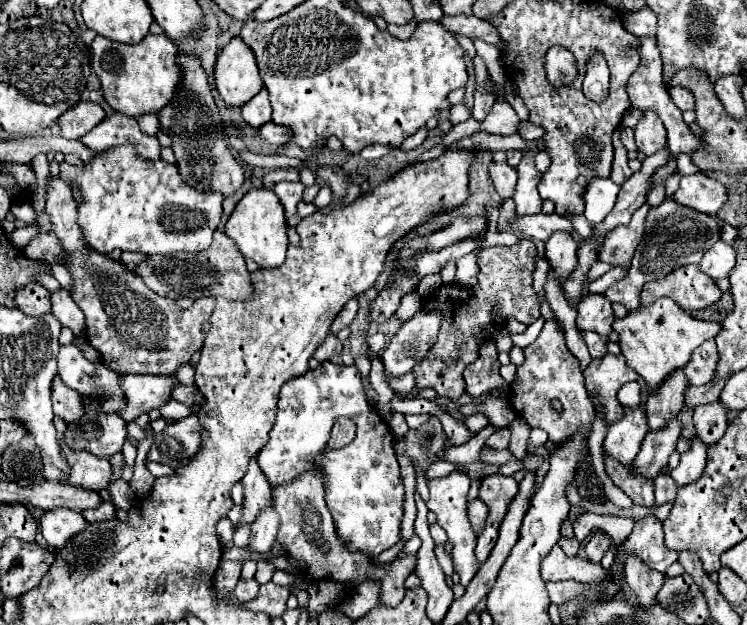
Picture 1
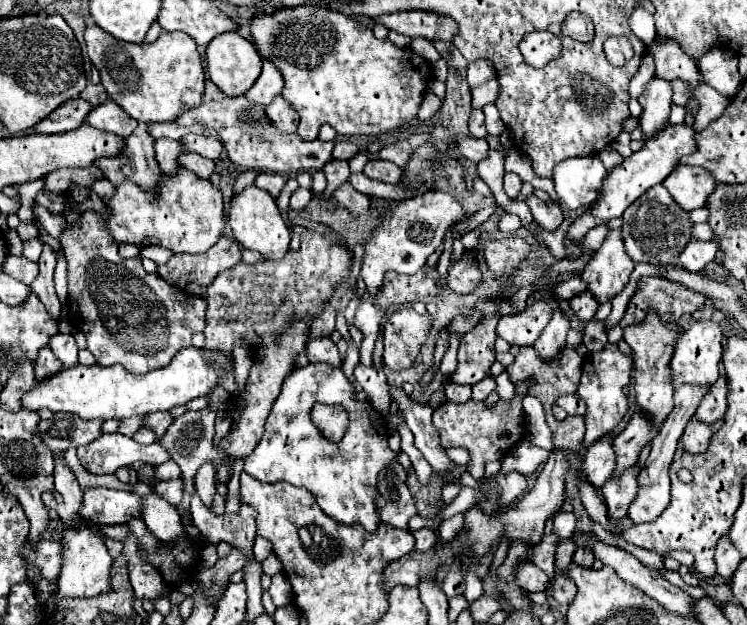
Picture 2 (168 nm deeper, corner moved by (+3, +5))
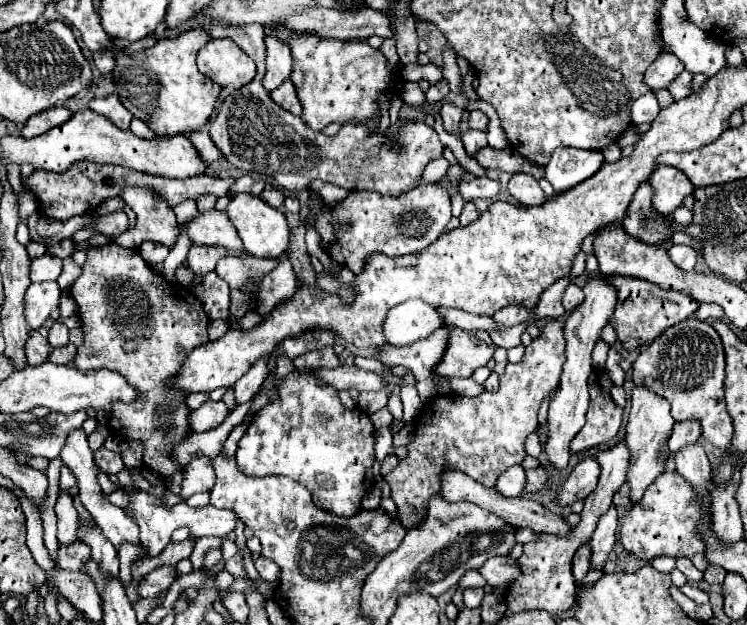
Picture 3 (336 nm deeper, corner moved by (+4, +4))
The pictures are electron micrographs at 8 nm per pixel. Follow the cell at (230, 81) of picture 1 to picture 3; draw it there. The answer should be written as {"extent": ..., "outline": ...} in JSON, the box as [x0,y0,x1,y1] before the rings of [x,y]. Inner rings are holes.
{"extent":[198,38,254,90],"outline":[[[230,38],[210,40],[198,52],[198,70],[222,88],[238,90],[254,80],[254,60]]]}

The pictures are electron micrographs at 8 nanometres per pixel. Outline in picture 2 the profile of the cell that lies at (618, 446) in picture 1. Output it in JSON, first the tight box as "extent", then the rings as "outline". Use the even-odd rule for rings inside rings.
{"extent":[581,435,615,489],"outline":[[[607,435],[595,441],[583,457],[581,473],[585,475],[585,479],[589,479],[589,483],[593,483],[593,487],[599,487],[599,489],[601,489],[601,483],[605,483],[605,479],[611,477],[615,467],[615,453],[611,449],[611,441],[613,441],[613,435]]]}

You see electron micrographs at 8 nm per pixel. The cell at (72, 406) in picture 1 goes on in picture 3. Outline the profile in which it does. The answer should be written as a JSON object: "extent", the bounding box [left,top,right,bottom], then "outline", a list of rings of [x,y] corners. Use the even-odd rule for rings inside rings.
{"extent":[26,332,50,366],"outline":[[[34,332],[28,336],[28,344],[26,344],[26,358],[30,366],[38,366],[42,362],[48,360],[50,354],[50,344],[46,340],[46,336],[42,336],[40,332]]]}

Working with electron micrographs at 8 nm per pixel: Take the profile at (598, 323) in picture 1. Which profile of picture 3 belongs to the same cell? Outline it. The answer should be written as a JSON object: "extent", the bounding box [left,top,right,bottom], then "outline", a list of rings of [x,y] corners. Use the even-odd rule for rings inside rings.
{"extent":[562,284,584,312],"outline":[[[570,284],[568,288],[566,288],[566,292],[564,292],[564,298],[562,298],[562,306],[566,308],[566,312],[572,312],[578,304],[582,304],[584,302],[584,292],[582,292],[582,288],[580,286],[576,286],[576,284]]]}

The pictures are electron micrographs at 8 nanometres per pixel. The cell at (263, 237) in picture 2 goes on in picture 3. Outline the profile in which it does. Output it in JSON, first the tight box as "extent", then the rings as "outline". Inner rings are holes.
{"extent":[226,194,288,258],"outline":[[[236,194],[228,208],[226,208],[230,222],[234,224],[234,228],[238,230],[238,236],[244,244],[244,250],[252,256],[258,258],[280,258],[286,250],[288,250],[288,224],[286,218],[280,210],[272,208],[268,202],[264,202],[260,196],[252,196],[252,194]]]}

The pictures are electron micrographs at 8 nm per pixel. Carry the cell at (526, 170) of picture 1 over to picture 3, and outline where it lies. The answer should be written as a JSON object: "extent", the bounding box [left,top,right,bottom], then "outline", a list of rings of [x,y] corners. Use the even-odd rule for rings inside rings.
{"extent":[460,178,500,200],"outline":[[[476,178],[470,184],[460,184],[460,194],[464,196],[464,200],[492,198],[498,192],[500,192],[500,184],[496,180],[490,180],[490,178]]]}

